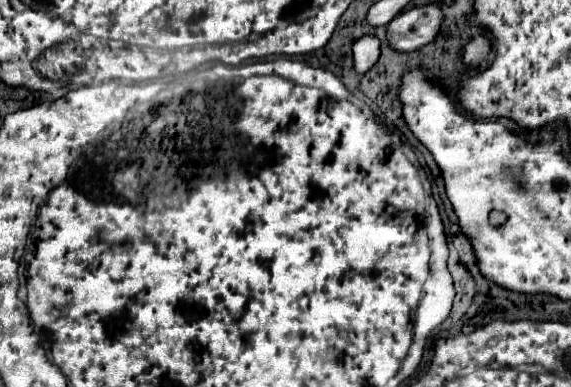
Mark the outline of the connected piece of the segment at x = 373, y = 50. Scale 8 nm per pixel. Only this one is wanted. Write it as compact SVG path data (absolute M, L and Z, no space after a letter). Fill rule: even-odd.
M365 36L353 44L353 60L355 60L355 72L367 74L371 66L379 58L379 40L373 36Z

